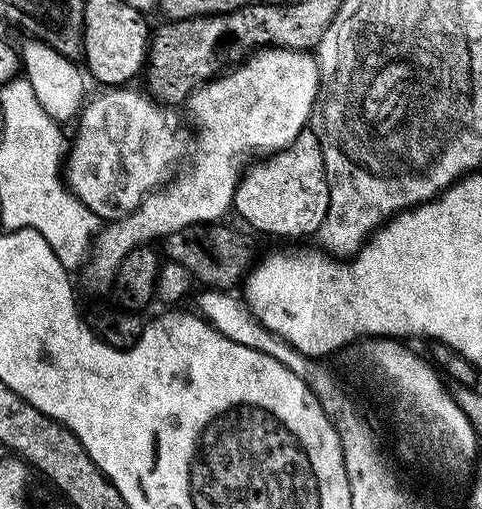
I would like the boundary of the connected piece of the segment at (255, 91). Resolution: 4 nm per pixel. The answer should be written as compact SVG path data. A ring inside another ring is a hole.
M279 46L255 50L245 62L237 63L217 78L211 78L209 82L198 85L188 99L190 118L198 129L198 143L195 146L193 143L192 150L193 154L195 150L195 154L194 159L193 154L189 159L190 167L182 175L179 173L161 188L147 194L144 201L131 214L125 218L107 221L99 229L94 236L94 245L80 270L83 284L94 294L100 293L101 290L109 291L114 284L114 274L120 268L120 260L128 256L133 246L153 243L153 238L165 240L172 232L180 232L180 228L225 219L225 214L231 213L234 204L234 193L238 187L240 172L247 169L248 163L255 156L269 156L276 150L283 150L289 142L296 140L301 130L307 129L320 98L321 85L320 62L313 53L304 50L285 50Z

